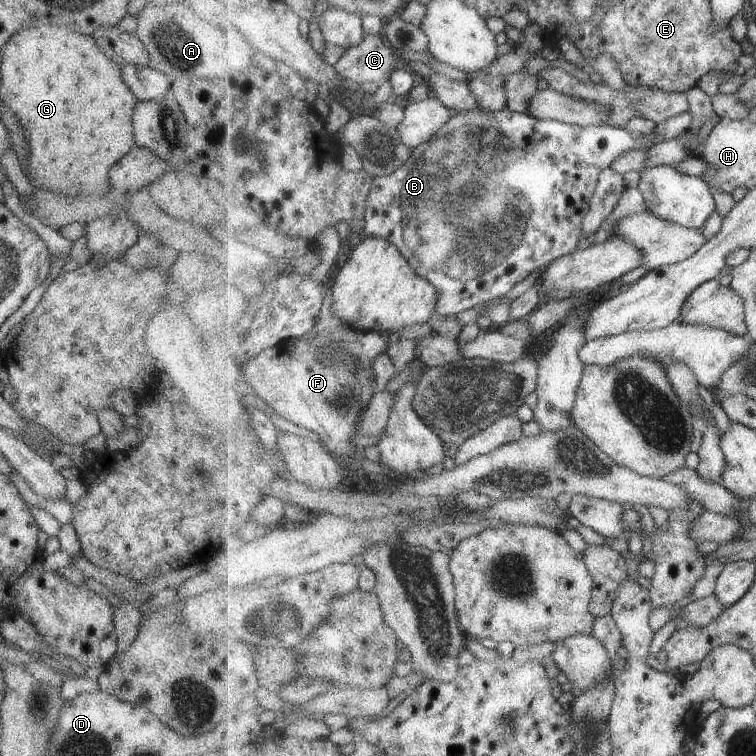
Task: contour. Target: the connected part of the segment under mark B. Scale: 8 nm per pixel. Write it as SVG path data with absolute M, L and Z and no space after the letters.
M509 108L501 111L476 109L470 112L455 113L442 132L419 147L413 148L413 155L405 165L396 169L392 174L374 178L372 192L366 201L366 223L362 233L365 237L382 237L395 244L410 266L422 278L429 279L438 289L438 306L435 314L441 317L453 317L462 311L502 298L538 267L549 265L556 259L576 251L583 238L583 222L586 220L587 214L590 214L590 207L595 192L598 190L598 179L603 170L612 167L620 157L631 150L648 152L653 146L656 146L655 142L657 142L655 132L635 136L625 126L613 127L608 124L582 128L568 123L539 119L529 113L517 113Z

